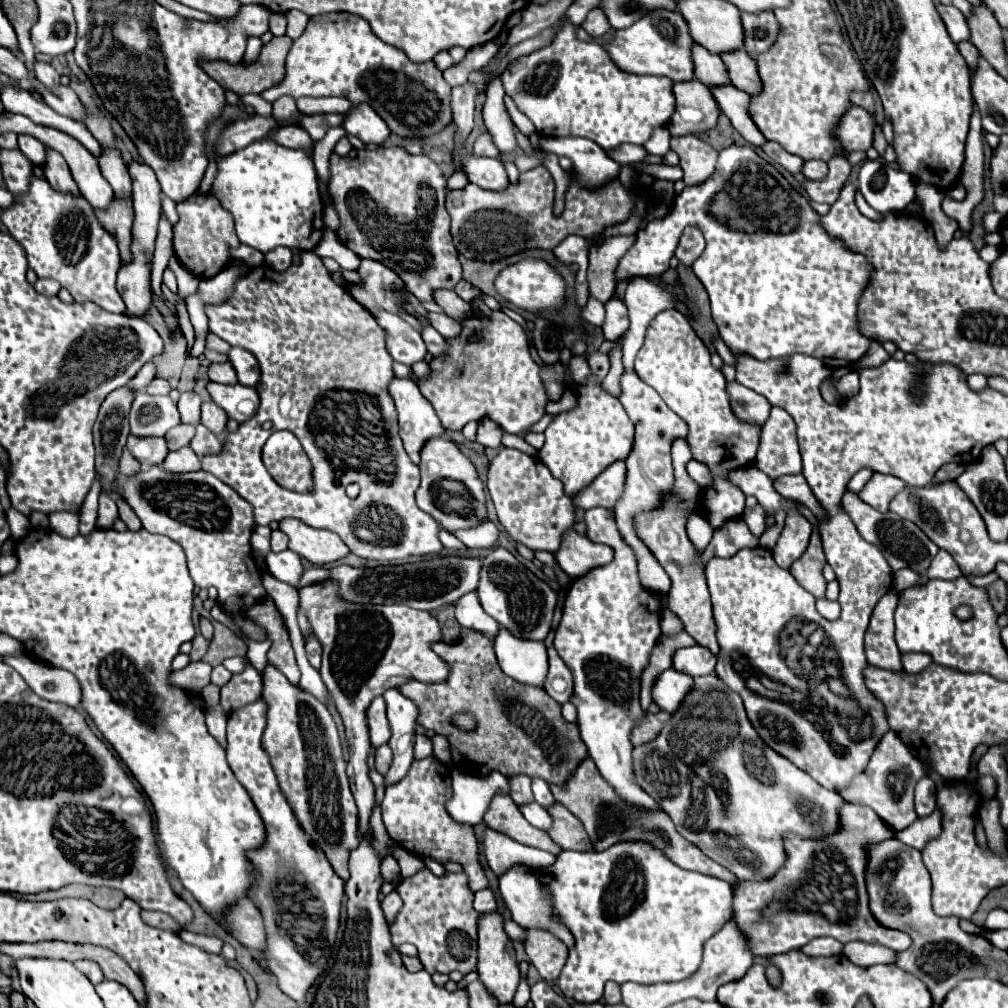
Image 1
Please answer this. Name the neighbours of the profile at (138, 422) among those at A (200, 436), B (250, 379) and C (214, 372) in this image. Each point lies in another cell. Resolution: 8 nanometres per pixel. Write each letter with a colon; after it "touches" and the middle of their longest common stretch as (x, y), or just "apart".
A: apart
B: apart
C: apart

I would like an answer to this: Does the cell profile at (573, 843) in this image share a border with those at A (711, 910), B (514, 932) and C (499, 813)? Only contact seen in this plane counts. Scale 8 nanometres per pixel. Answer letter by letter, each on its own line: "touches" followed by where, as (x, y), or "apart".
A: touches (579, 850)
B: apart
C: touches (554, 841)

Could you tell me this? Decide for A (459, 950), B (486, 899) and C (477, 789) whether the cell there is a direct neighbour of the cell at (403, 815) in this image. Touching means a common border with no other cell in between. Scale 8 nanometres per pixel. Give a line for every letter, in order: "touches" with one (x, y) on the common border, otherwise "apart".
A: touches (467, 882)
B: touches (481, 889)
C: touches (448, 800)

